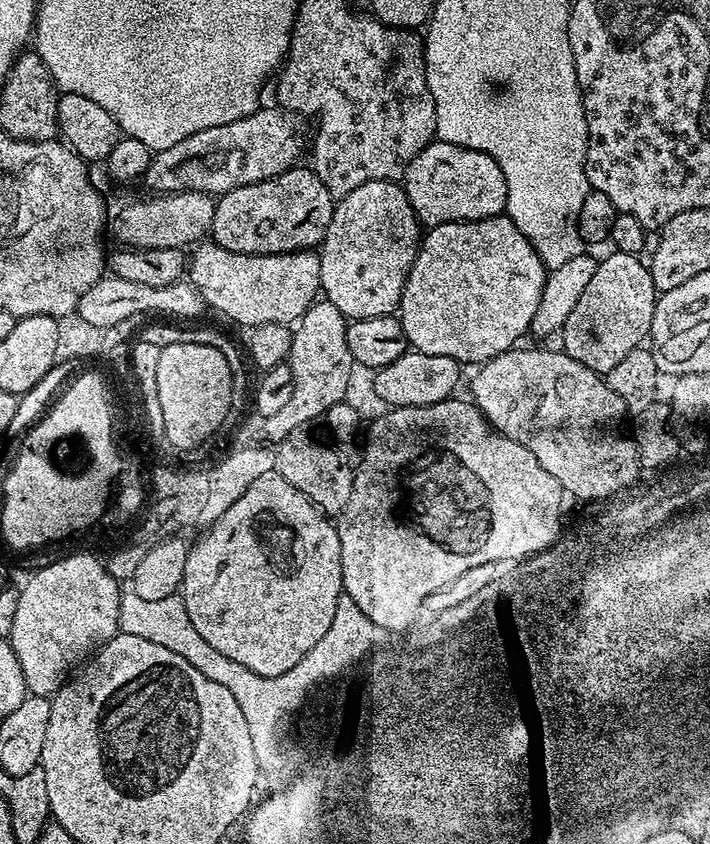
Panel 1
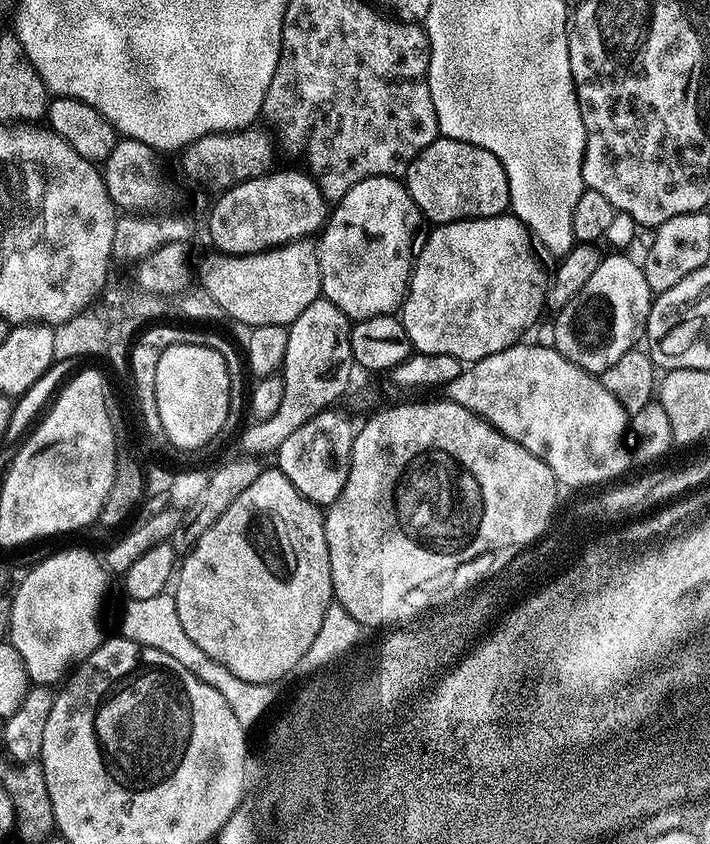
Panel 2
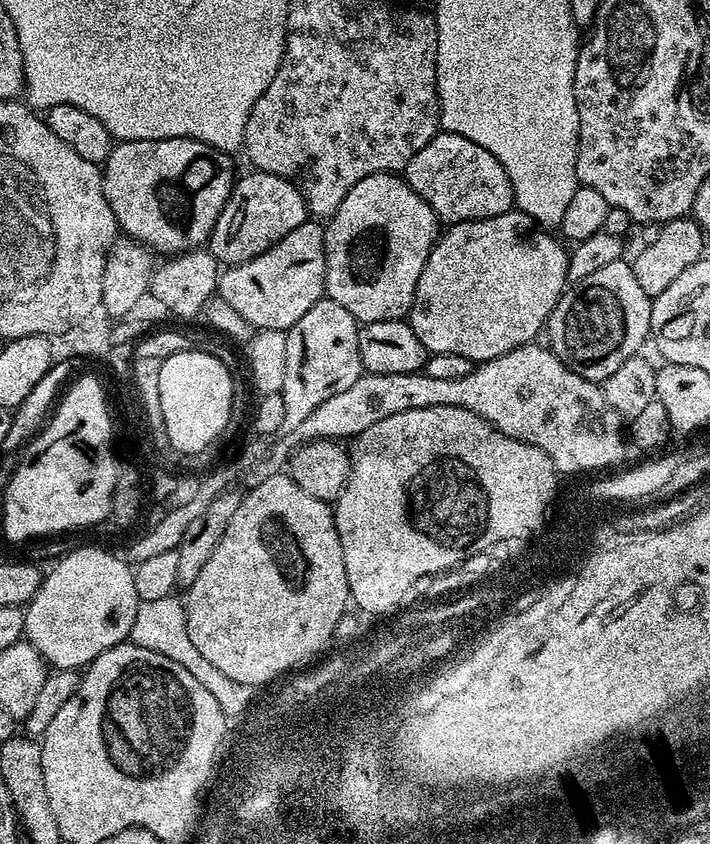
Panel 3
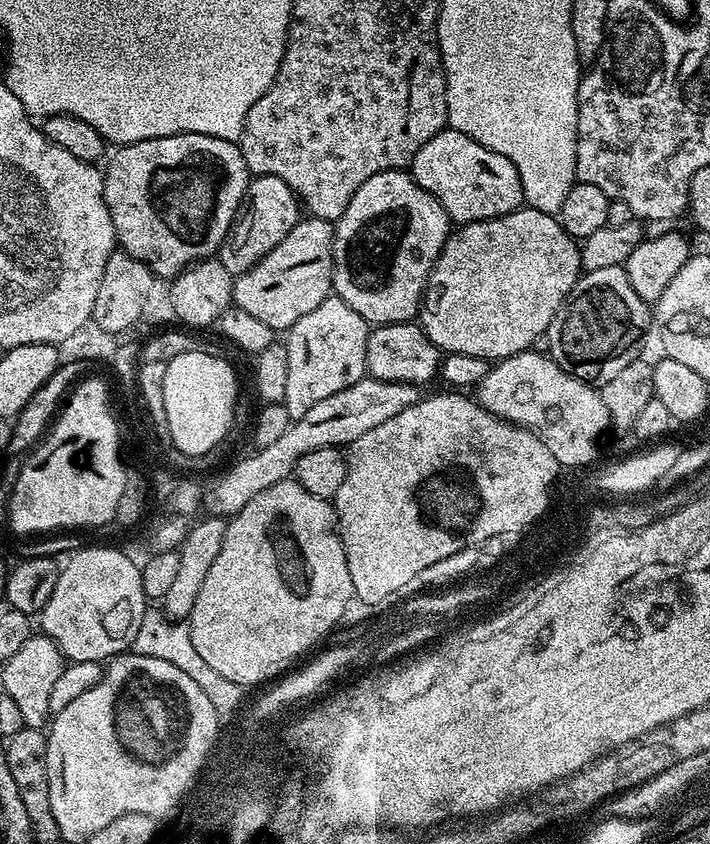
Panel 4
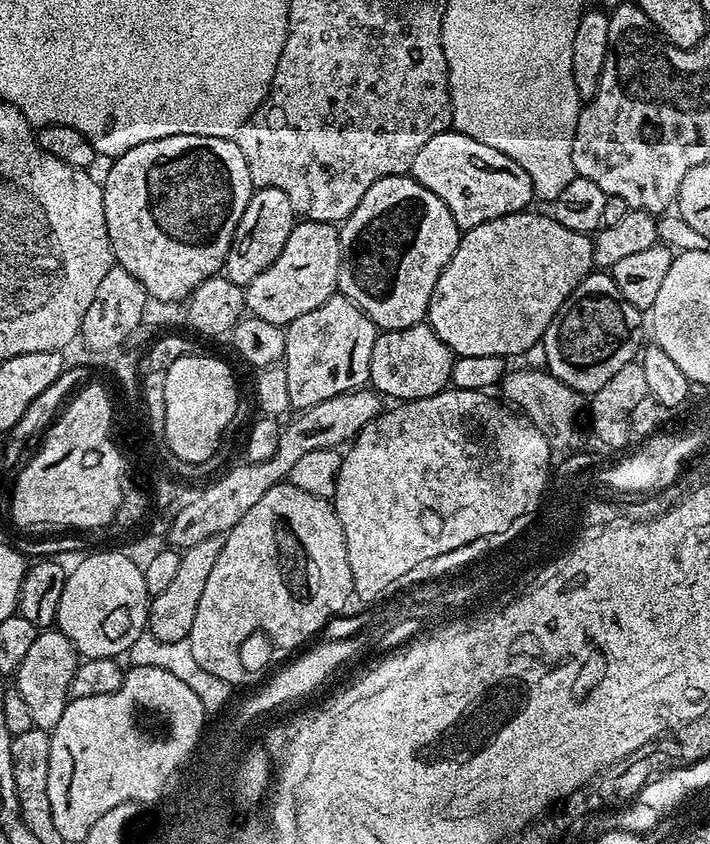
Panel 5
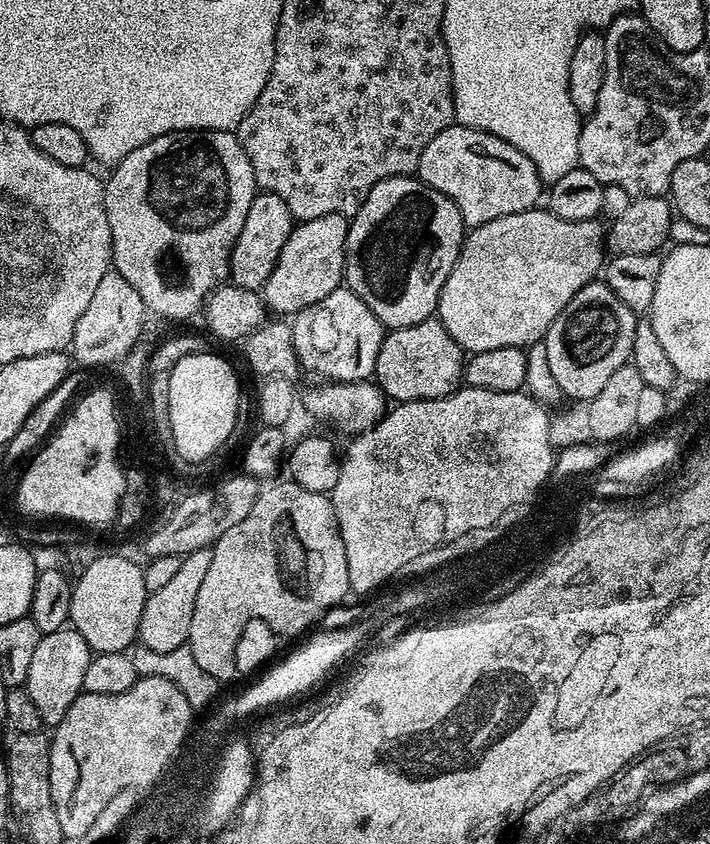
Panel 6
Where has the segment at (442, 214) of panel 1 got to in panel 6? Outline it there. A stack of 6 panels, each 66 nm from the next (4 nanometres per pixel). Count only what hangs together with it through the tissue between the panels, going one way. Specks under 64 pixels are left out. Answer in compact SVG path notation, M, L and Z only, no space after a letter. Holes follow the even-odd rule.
M455 122L426 142L416 172L423 184L429 184L456 203L458 214L462 214L469 229L494 222L494 218L506 218L506 214L535 208L539 201L536 199L542 196L538 170L522 150L494 134Z

